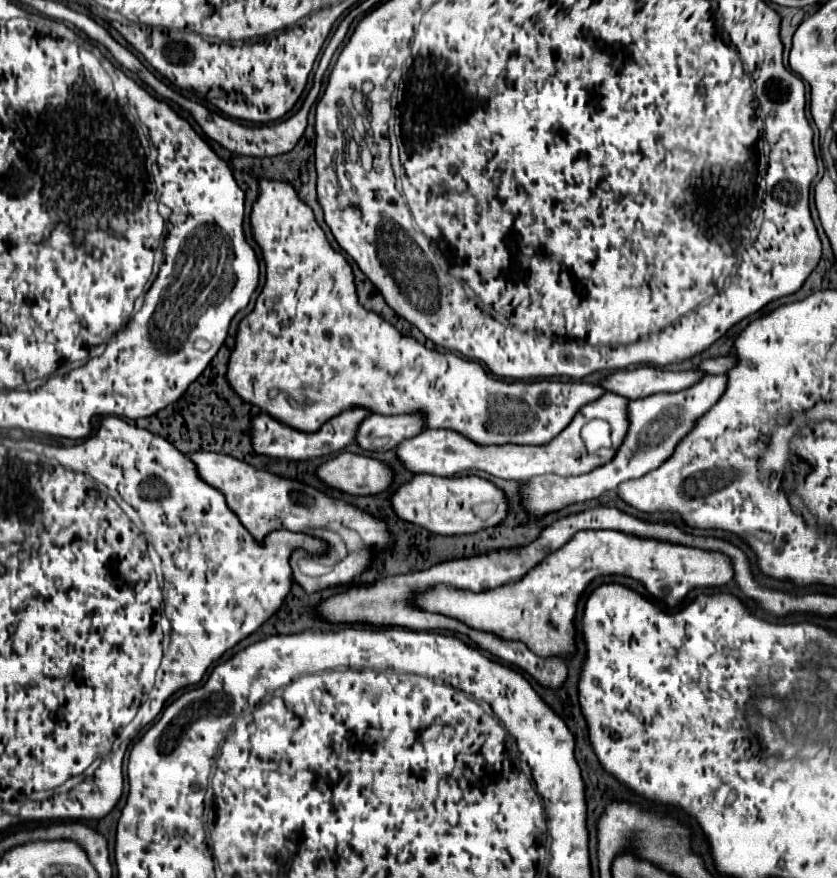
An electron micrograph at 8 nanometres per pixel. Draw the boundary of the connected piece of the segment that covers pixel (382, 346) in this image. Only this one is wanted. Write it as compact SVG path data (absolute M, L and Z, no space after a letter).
M260 179L258 185L260 185L260 189L258 189L256 203L252 207L252 213L250 213L250 225L252 225L252 237L260 245L262 257L264 257L264 263L266 263L266 285L264 285L262 293L258 295L254 309L238 325L238 337L236 337L236 343L234 343L234 353L230 353L226 381L230 381L230 387L238 393L238 397L242 397L244 401L250 401L250 405L258 405L262 411L272 415L276 421L282 421L282 423L290 425L292 429L298 429L298 431L304 431L304 433L314 433L326 421L340 415L342 411L360 407L360 409L366 409L366 411L378 413L378 415L422 413L426 417L424 429L450 429L450 431L462 433L464 437L470 437L470 441L474 441L476 445L506 445L506 443L544 445L544 443L552 441L572 421L572 417L576 415L576 411L580 407L584 407L586 403L590 403L590 401L604 395L602 387L582 383L582 381L550 381L550 379L542 379L542 381L500 381L500 379L490 377L482 369L482 365L476 363L476 361L468 361L468 359L462 359L462 357L452 355L452 353L438 353L434 349L426 349L412 335L402 335L394 325L390 325L378 313L368 311L360 305L356 285L354 285L352 267L348 265L348 261L344 259L342 253L338 253L330 247L324 231L316 223L316 217L314 217L312 209L304 201L300 201L294 187L286 181L270 181L270 179Z

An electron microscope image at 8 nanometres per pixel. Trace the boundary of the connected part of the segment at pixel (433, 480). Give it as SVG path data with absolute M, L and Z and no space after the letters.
M414 475L410 481L402 483L390 495L390 503L400 519L440 535L460 535L490 529L506 517L508 507L504 493L486 479L480 477L446 479L436 475Z

